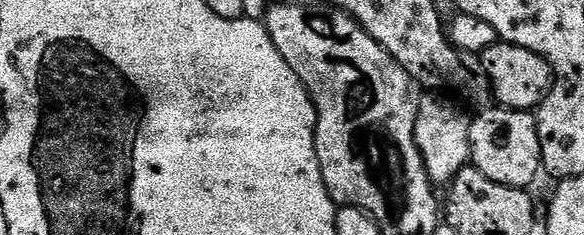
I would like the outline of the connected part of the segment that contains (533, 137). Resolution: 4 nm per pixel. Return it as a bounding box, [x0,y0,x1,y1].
[469,108,542,187]

